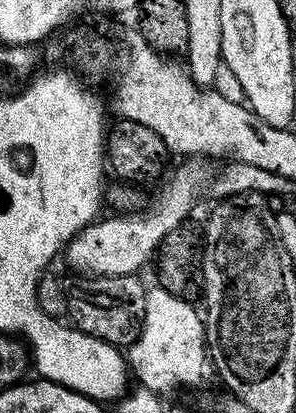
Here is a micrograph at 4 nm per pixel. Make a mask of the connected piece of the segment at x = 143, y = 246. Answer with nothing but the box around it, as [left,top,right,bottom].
[65,159,209,277]

